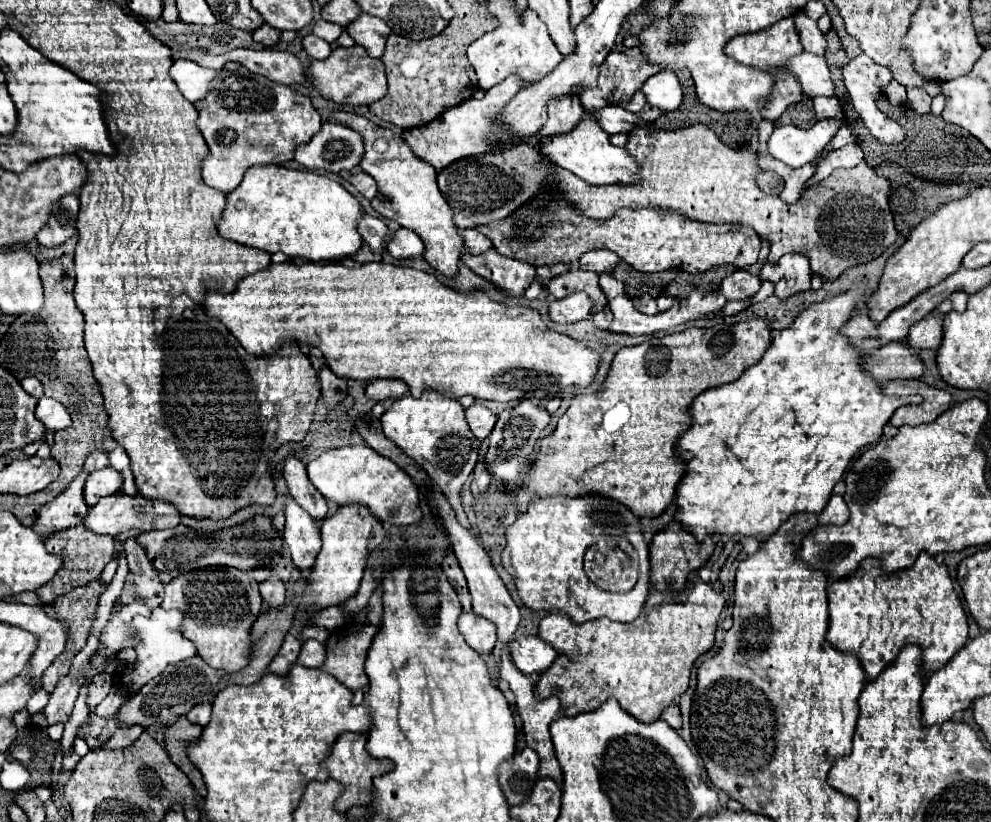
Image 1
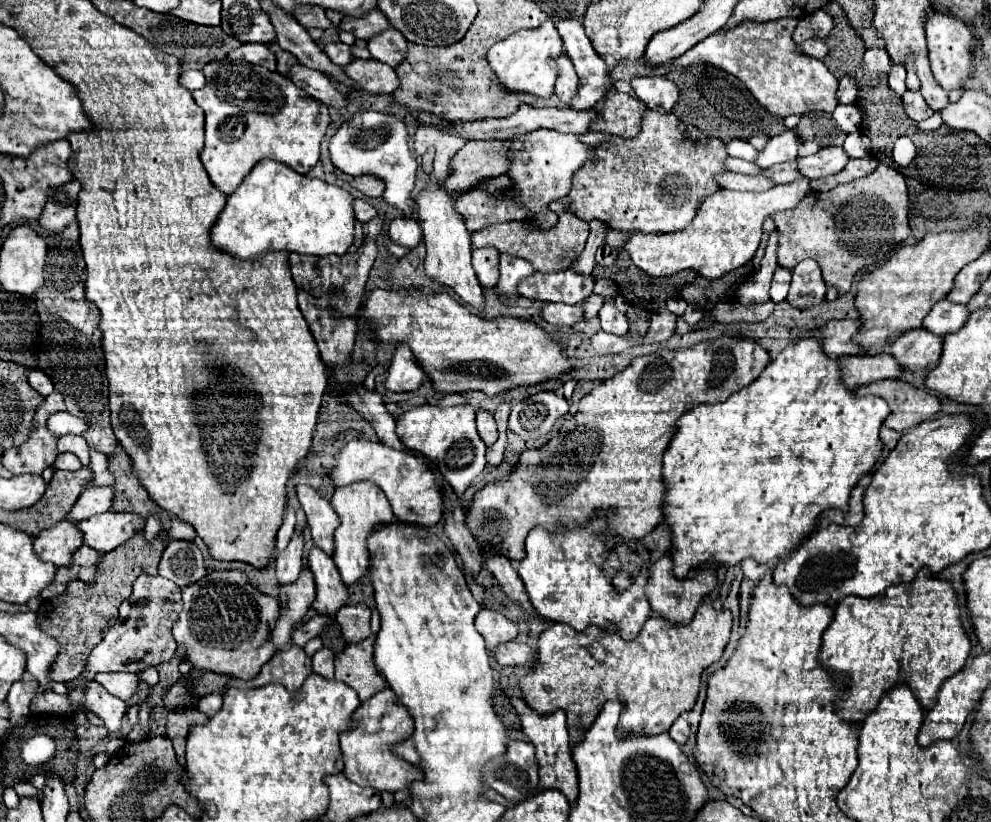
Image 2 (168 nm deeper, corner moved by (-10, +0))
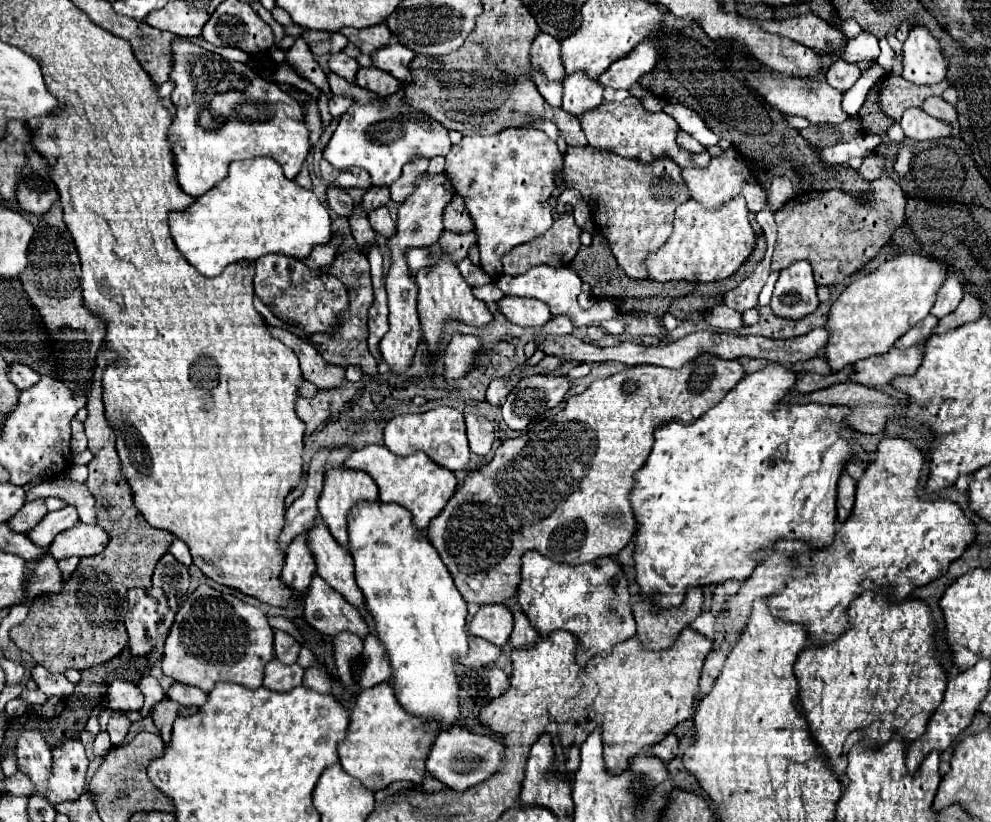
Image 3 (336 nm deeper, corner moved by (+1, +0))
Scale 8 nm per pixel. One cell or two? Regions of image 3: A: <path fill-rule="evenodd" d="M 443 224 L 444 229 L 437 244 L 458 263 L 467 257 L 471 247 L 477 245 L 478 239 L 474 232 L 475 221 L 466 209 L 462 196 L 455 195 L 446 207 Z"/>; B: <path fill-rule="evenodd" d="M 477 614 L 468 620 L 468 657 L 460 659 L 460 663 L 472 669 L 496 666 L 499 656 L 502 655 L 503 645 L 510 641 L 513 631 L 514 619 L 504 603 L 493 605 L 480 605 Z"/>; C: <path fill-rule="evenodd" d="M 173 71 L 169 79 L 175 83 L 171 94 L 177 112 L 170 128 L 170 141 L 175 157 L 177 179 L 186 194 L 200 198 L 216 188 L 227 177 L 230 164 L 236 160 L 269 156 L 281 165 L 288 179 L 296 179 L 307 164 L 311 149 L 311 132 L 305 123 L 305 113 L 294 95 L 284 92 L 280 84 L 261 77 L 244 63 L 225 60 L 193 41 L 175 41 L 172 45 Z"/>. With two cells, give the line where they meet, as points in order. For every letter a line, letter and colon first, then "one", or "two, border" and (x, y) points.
A: two, border (443, 229), (457, 232), (473, 231)
B: two, border (468, 637), (478, 636), (500, 647)
C: one

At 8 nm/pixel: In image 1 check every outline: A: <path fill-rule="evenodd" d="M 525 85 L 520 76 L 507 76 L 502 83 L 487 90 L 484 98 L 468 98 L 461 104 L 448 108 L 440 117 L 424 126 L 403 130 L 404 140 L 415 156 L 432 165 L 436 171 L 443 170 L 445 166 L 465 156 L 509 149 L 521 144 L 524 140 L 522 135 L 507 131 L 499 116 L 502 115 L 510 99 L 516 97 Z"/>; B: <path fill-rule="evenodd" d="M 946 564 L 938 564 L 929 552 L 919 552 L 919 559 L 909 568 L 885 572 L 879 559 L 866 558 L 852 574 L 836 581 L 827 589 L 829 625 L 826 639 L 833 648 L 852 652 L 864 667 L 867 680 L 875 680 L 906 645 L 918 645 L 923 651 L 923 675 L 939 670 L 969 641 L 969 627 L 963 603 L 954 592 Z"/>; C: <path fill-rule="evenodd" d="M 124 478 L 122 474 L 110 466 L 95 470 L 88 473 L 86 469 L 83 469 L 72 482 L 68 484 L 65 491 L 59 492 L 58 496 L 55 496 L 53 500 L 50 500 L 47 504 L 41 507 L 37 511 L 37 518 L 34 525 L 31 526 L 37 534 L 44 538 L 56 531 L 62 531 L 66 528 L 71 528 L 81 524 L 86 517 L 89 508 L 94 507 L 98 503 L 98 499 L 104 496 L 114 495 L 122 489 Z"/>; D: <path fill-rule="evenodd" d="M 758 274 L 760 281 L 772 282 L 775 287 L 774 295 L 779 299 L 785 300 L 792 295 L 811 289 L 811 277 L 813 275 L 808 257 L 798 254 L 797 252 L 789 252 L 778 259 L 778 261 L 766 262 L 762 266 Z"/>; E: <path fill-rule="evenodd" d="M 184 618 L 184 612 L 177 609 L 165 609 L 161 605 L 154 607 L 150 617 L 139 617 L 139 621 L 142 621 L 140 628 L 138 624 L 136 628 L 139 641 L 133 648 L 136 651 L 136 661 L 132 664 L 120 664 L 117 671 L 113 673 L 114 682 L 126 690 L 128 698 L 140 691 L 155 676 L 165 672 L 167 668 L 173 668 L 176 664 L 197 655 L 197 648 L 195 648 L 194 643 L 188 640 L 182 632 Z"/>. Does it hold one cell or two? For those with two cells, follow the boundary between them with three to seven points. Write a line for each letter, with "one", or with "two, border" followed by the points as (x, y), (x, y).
A: one
B: one
C: two, border (89, 473), (82, 488), (83, 498), (89, 507)
D: one
E: one

